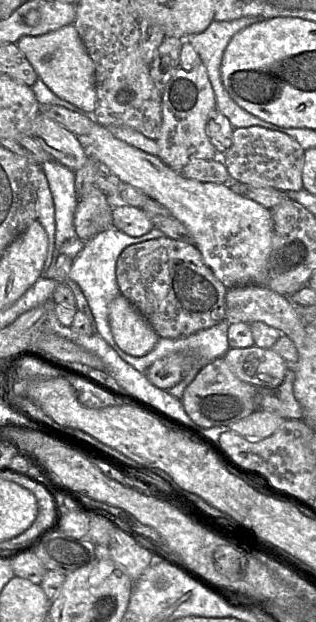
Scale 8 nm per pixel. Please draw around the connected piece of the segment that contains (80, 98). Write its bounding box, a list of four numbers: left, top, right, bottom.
[16,25,97,116]

